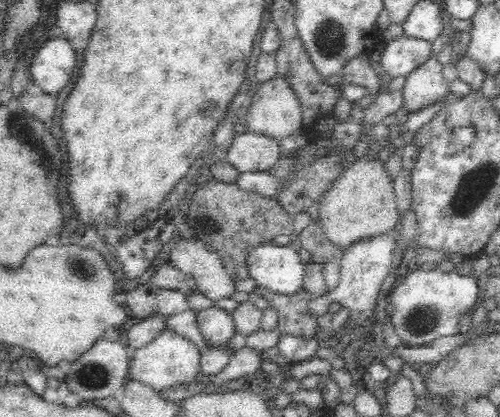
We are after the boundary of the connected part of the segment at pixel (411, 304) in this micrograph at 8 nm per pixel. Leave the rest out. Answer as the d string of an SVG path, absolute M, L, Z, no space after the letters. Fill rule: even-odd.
M413 264L413 268L409 269L405 276L401 277L394 285L394 289L390 293L389 303L392 306L391 322L397 336L401 338L403 344L407 346L425 346L441 336L455 336L461 332L461 318L473 312L477 300L481 296L479 284L476 277L472 274L465 276L459 270L443 270L443 268L433 268L427 270L423 266Z

